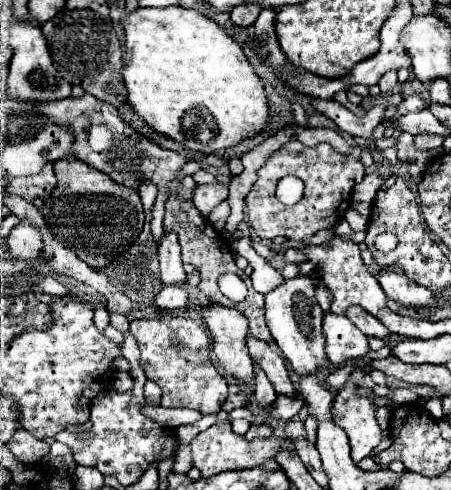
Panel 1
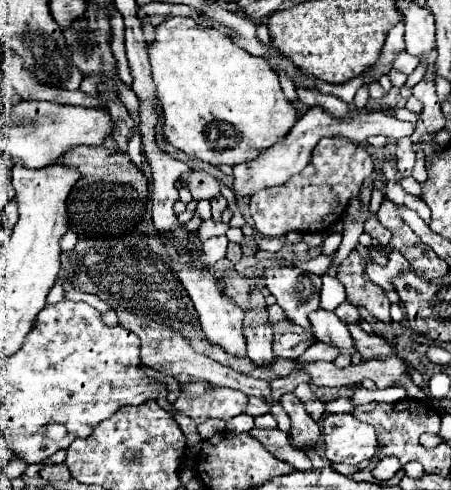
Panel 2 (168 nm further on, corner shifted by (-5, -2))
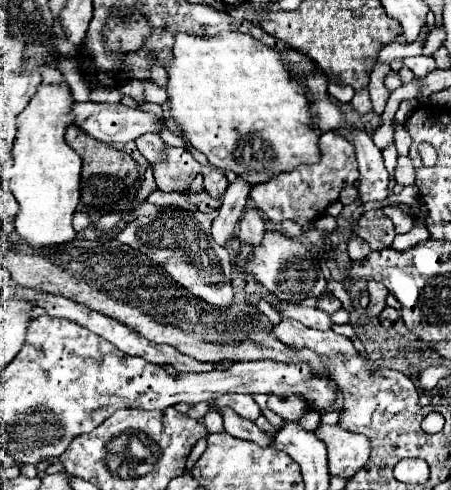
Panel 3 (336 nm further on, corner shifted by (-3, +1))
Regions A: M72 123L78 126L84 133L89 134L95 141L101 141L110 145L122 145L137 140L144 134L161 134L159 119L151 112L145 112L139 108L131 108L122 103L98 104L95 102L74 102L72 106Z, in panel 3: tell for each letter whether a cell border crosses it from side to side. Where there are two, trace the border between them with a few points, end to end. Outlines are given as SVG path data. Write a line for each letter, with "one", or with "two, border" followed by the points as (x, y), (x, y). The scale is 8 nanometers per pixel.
A: one

